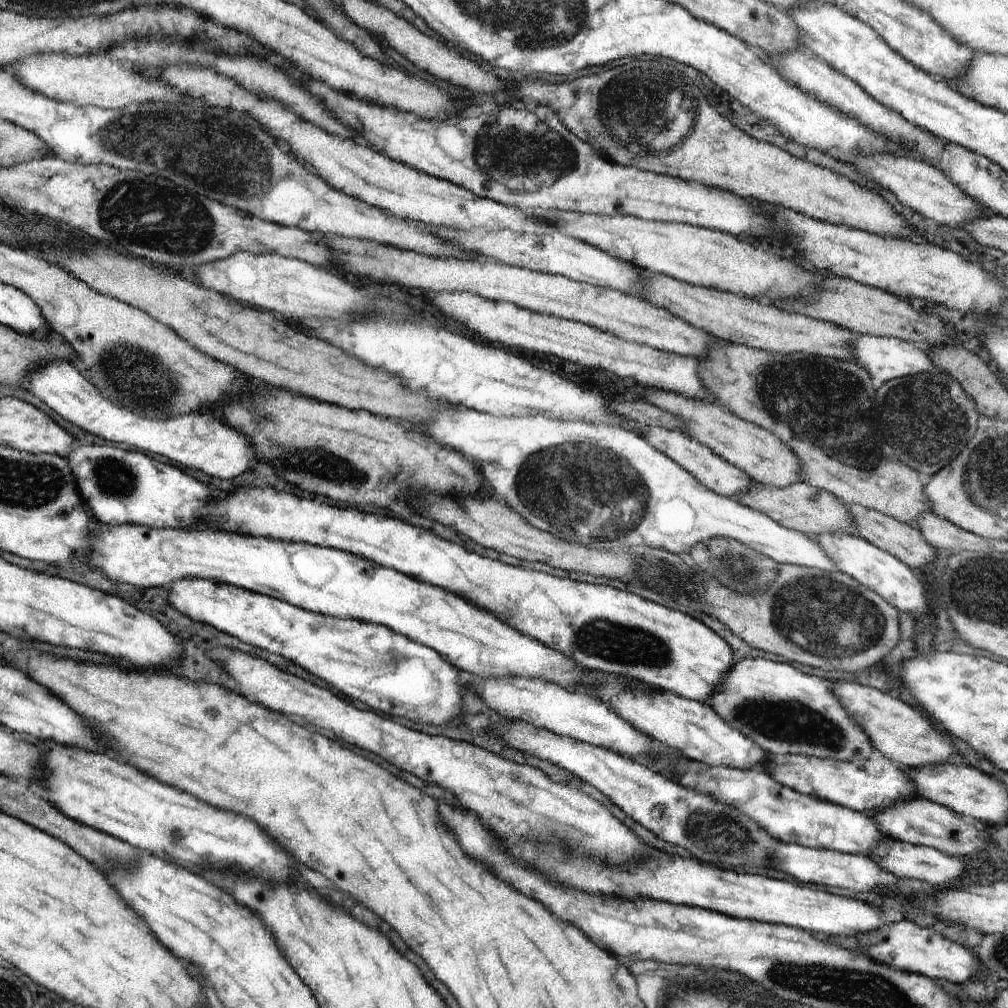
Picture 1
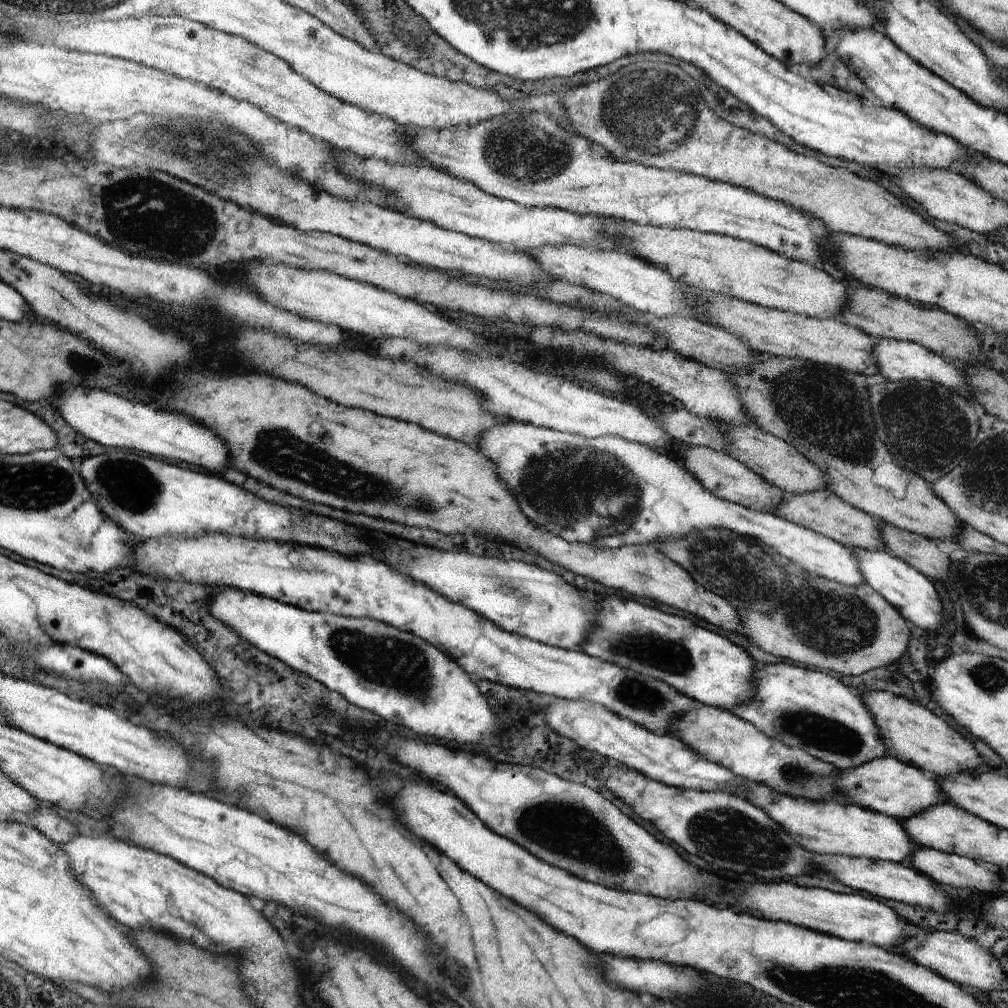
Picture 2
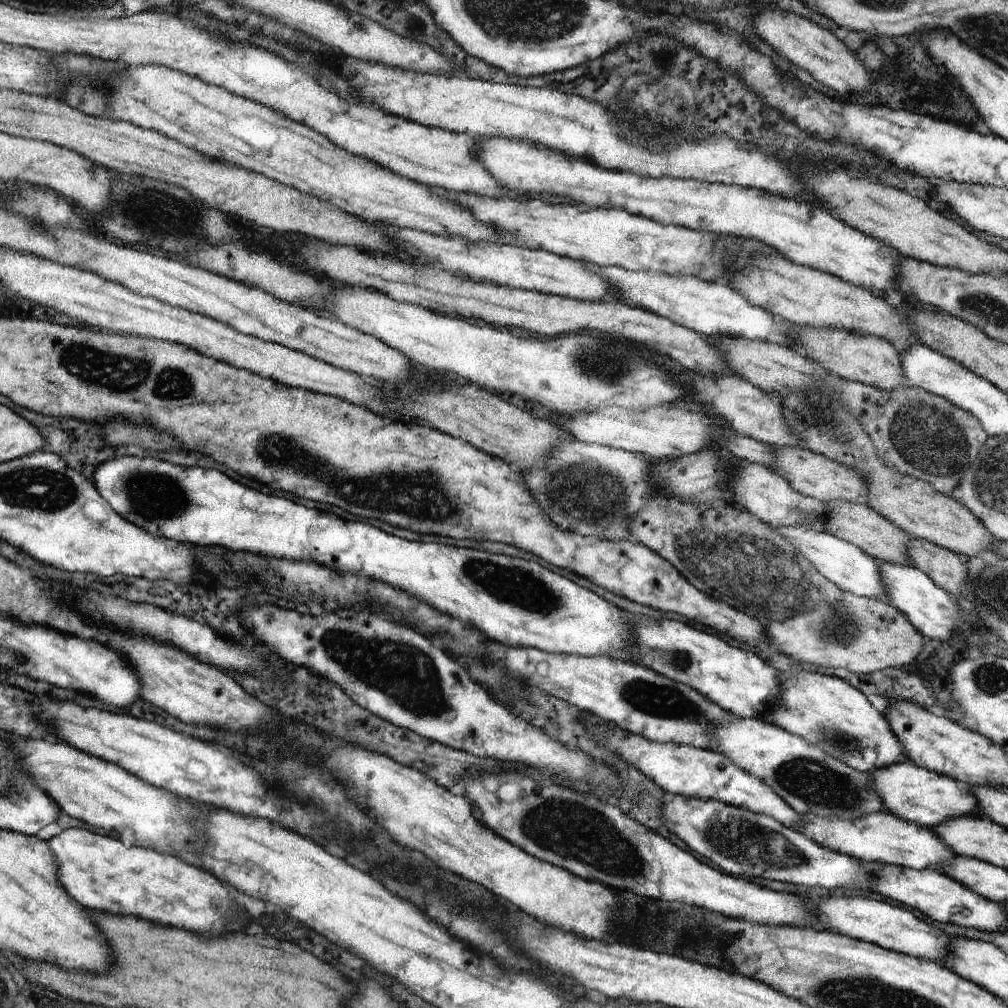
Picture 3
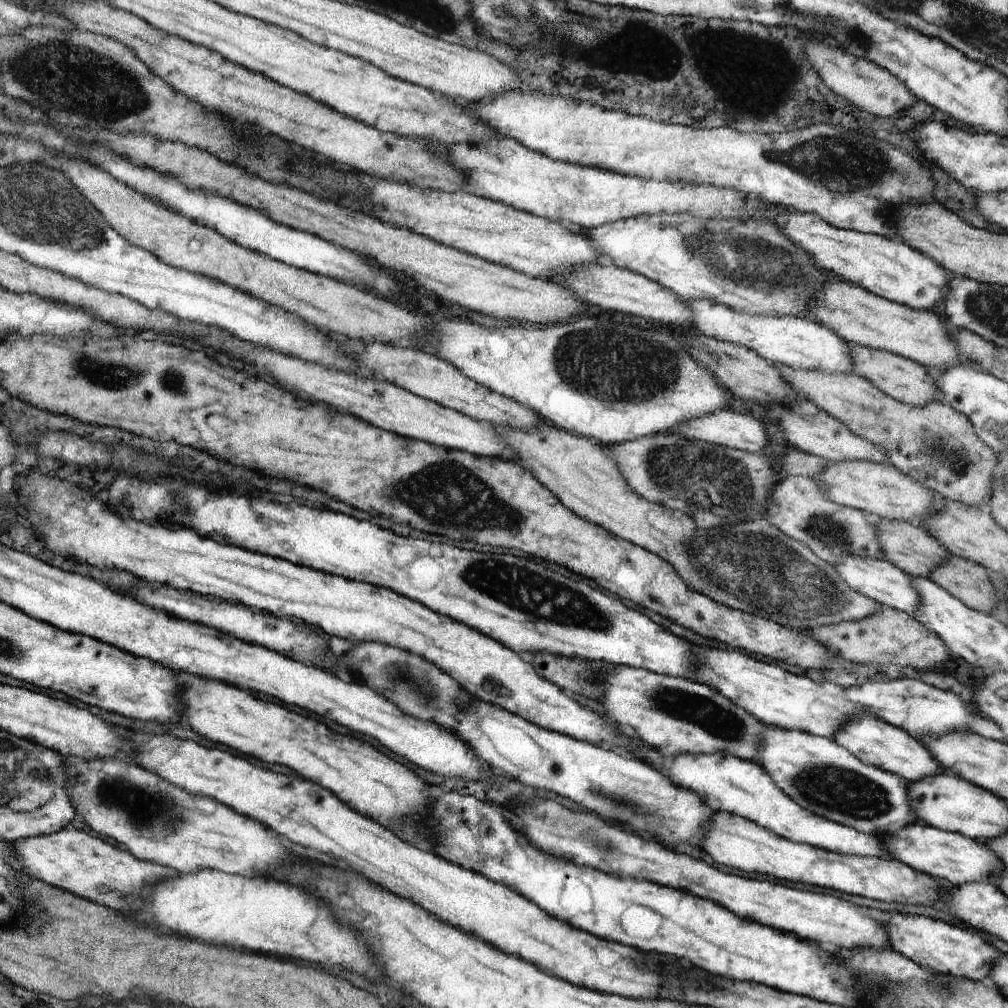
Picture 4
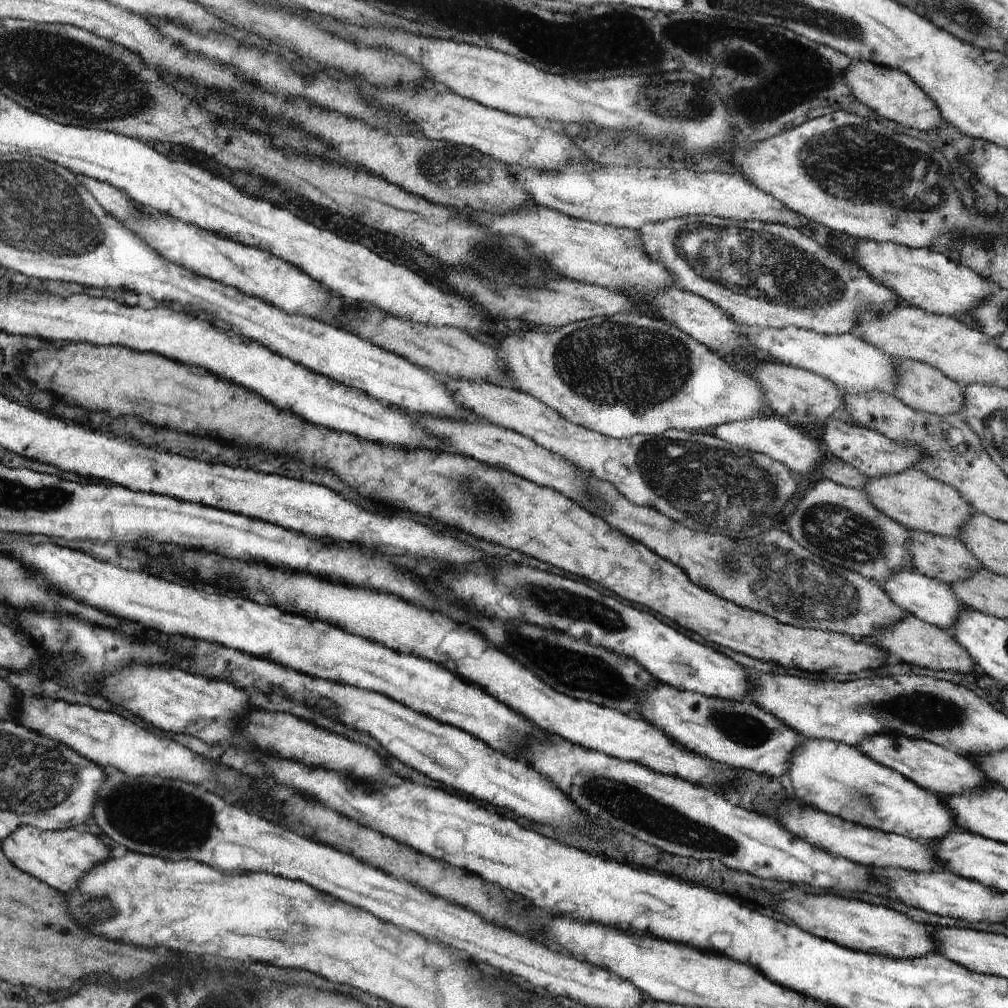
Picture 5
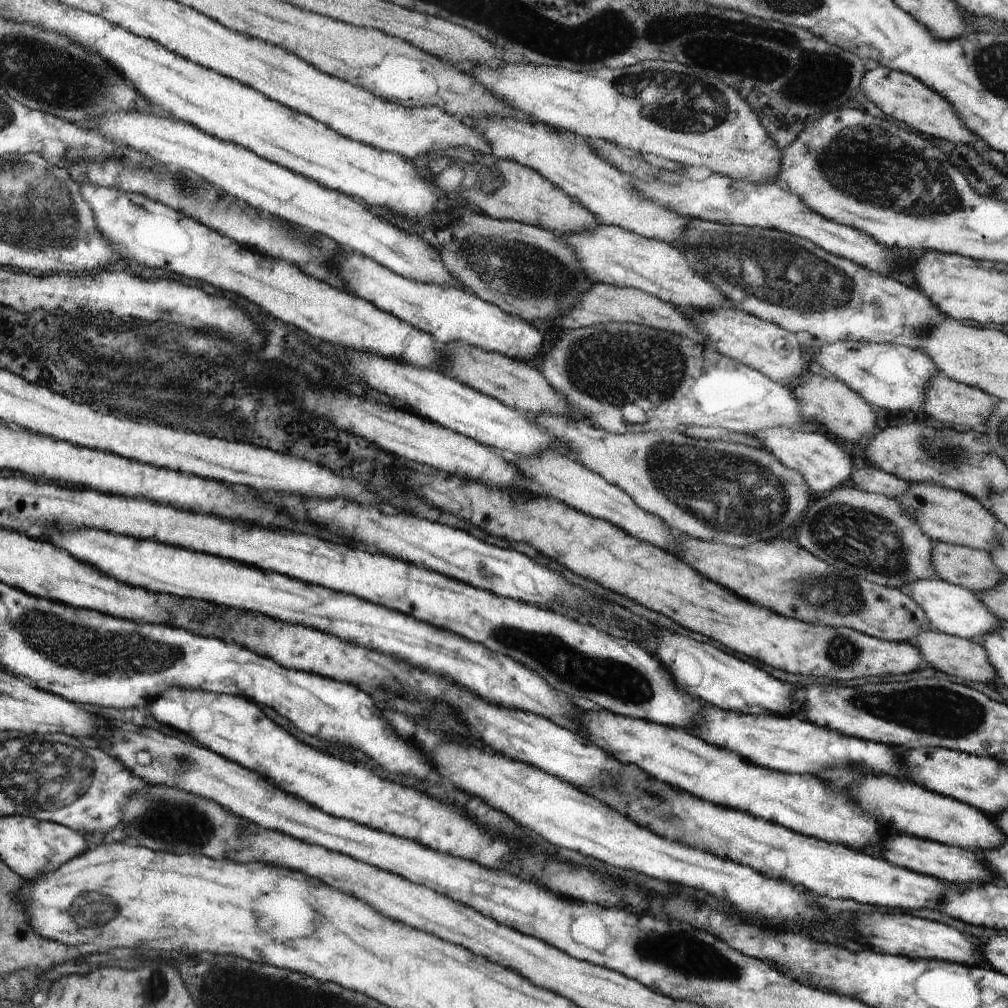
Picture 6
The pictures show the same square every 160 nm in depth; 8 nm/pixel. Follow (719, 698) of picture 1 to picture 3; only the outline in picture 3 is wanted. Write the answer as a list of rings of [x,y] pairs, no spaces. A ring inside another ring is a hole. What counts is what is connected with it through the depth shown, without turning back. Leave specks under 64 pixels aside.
[[[824,670],[781,673],[779,699],[764,721],[803,738],[858,772],[869,773],[872,769],[905,759],[902,745],[890,730],[887,720],[849,682]]]

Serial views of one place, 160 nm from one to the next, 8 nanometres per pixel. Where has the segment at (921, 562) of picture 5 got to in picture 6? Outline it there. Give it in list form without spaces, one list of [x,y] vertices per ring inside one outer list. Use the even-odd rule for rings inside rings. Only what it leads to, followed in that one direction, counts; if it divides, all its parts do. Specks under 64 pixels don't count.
[[[942,542],[934,543],[933,546],[934,570],[940,579],[949,584],[980,594],[1005,577],[996,568],[988,552]]]

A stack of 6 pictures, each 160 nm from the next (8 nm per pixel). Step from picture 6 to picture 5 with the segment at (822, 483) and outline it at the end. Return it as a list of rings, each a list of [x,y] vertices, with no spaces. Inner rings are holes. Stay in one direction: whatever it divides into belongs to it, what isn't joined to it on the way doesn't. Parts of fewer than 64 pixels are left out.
[[[758,415],[741,421],[732,421],[716,427],[714,434],[727,443],[736,444],[740,448],[749,449],[752,452],[765,454],[788,465],[794,474],[812,475],[821,460],[827,454],[821,441],[806,436],[798,430],[796,423],[791,423],[780,416]]]

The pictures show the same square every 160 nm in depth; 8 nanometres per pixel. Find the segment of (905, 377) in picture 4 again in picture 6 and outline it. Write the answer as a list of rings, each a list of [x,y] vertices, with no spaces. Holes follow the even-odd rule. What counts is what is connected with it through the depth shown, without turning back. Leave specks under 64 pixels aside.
[[[939,371],[932,374],[928,386],[926,386],[926,396],[924,396],[923,418],[933,421],[938,425],[951,425],[959,429],[983,429],[992,409],[997,403],[997,399],[986,394],[978,388],[967,386],[966,384],[955,382]]]

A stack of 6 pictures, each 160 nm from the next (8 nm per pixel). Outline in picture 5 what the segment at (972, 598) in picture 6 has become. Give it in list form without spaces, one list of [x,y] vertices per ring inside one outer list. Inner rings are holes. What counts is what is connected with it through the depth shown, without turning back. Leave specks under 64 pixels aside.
[[[898,571],[891,574],[882,584],[883,591],[908,615],[914,615],[922,622],[932,626],[949,630],[956,620],[957,614],[964,609],[964,606],[954,596],[951,586],[940,583],[916,571]]]

